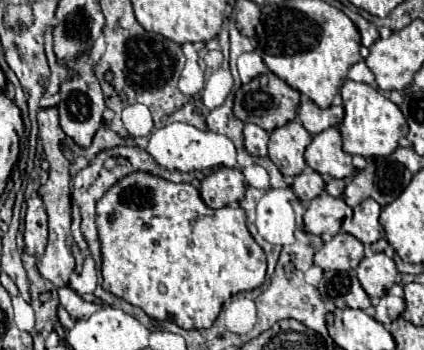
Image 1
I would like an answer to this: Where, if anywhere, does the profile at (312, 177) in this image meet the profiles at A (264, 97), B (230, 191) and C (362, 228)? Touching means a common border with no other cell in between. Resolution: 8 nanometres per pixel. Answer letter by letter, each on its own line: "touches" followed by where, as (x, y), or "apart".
A: apart
B: apart
C: apart

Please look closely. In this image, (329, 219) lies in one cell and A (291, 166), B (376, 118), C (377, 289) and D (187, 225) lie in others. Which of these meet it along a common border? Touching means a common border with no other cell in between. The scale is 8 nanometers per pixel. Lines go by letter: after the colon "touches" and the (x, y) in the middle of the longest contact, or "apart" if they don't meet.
A: apart
B: apart
C: apart
D: apart

